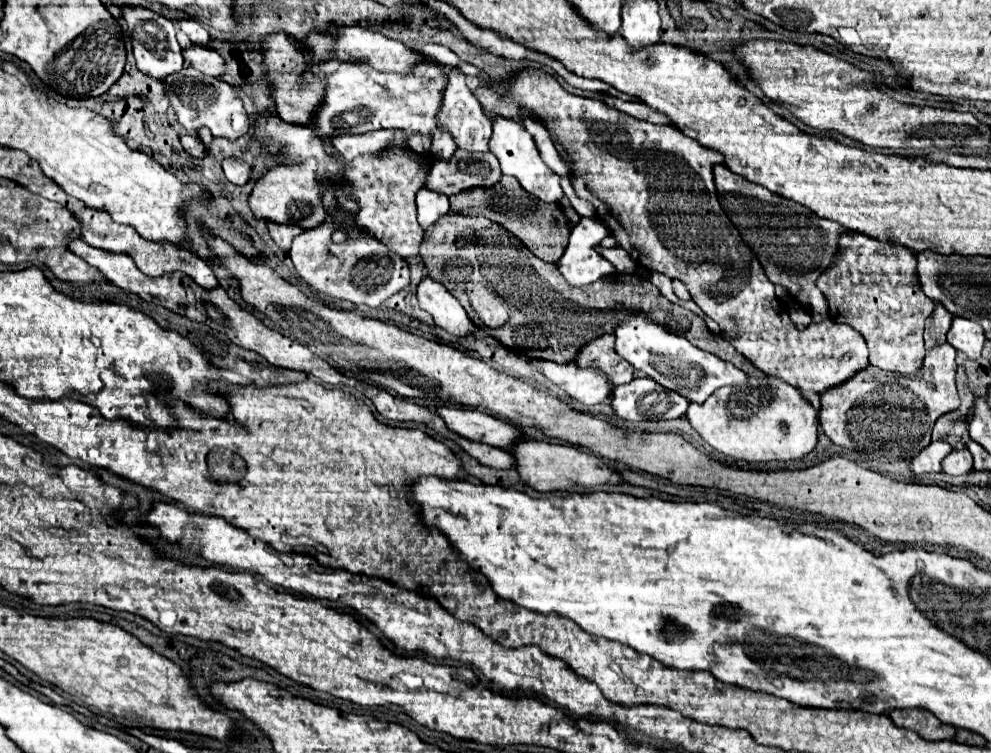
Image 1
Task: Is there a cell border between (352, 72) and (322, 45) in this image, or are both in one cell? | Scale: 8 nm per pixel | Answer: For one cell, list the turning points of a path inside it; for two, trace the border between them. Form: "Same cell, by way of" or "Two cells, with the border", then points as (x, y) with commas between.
Two cells, with the border (314, 64), (331, 60), (363, 61), (368, 62), (380, 71), (396, 70), (398, 73), (405, 73), (408, 70)

